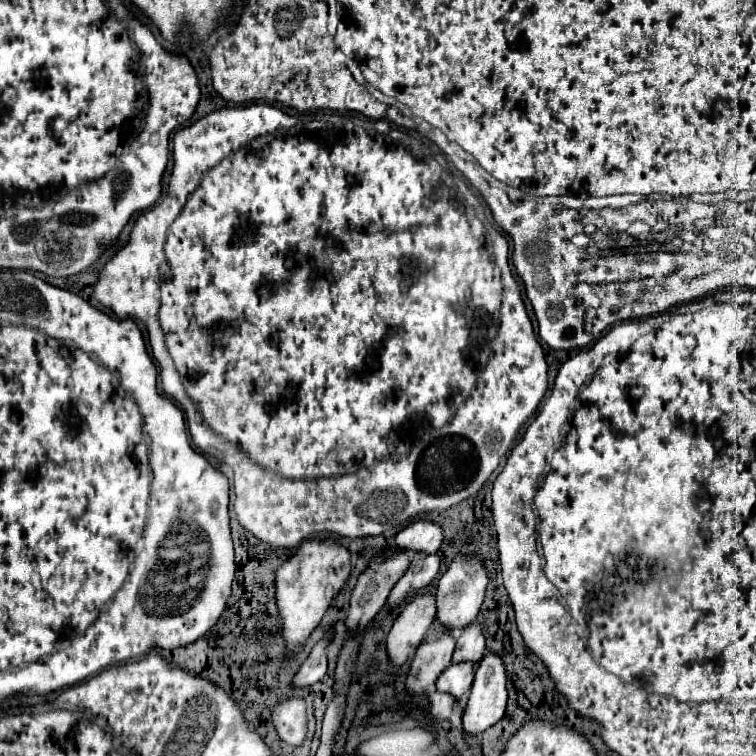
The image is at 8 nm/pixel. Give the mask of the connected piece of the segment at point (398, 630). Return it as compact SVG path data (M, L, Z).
M420 593L402 609L388 633L388 655L394 665L404 665L408 655L414 655L422 637L430 631L436 617L436 599L430 593Z

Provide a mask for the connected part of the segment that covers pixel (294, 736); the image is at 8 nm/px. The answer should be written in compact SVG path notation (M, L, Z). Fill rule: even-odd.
M296 697L282 701L274 709L272 721L282 741L286 741L288 745L302 745L306 737L306 727L308 727L306 703Z

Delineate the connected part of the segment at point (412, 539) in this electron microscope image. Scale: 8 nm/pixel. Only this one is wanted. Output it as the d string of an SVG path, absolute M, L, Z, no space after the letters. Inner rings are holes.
M428 519L412 521L396 535L396 545L400 549L408 549L412 553L414 551L434 553L442 545L442 527Z

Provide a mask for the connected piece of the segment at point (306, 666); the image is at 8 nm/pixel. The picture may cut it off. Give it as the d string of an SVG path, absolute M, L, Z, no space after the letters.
M326 635L314 649L312 653L308 655L308 659L300 665L298 673L294 675L292 679L292 685L294 687L308 687L308 685L314 685L316 681L320 681L328 669L328 659L326 659L326 645L330 645L330 635Z

